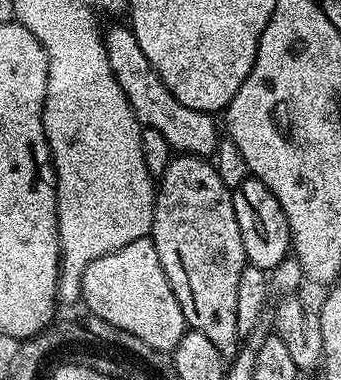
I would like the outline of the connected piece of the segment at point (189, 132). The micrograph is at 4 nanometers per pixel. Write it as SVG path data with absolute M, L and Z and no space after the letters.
M125 23L118 24L115 28L107 27L104 39L108 66L114 72L120 90L124 90L138 123L160 130L160 134L164 134L164 138L175 153L203 158L213 157L214 147L220 139L219 121L217 124L214 121L217 119L211 113L192 110L174 97L172 90L164 86L160 74L156 74L152 62L144 58L144 50L140 50L140 42L136 42L136 34Z

